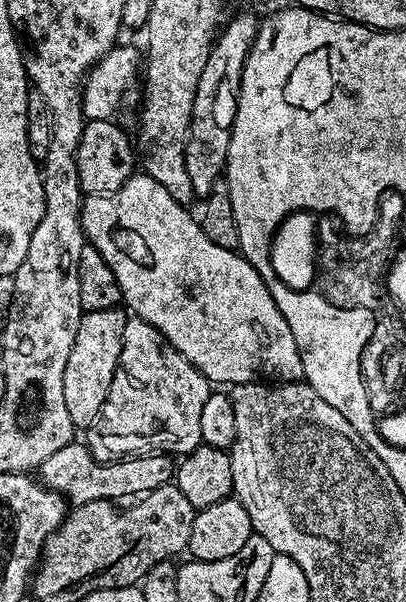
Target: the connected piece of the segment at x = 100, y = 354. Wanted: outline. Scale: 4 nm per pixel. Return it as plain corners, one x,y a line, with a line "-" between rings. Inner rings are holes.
122,307
83,313
77,326
77,338
73,338
73,350
69,350
69,362
65,362
65,406
76,429
86,429
105,406
109,386
121,358
128,319
128,313

